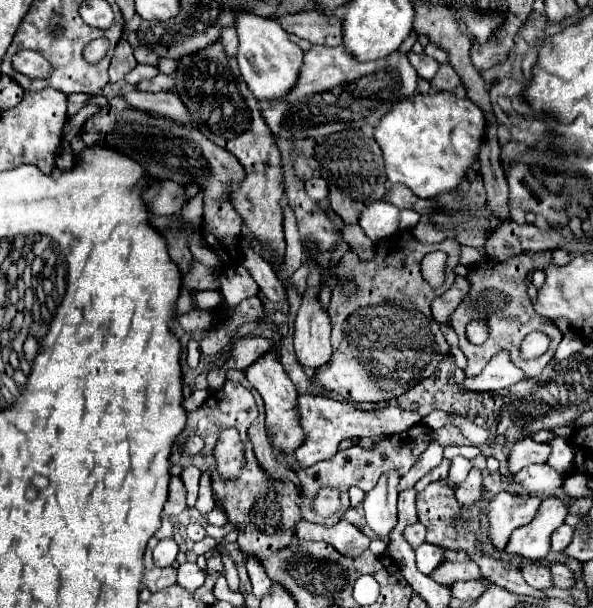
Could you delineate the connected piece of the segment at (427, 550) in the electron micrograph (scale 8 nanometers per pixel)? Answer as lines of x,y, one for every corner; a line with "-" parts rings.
425,542
419,548
415,548
415,562
423,574
431,574
431,570
435,570
441,564
441,560
443,560
443,552
439,546

